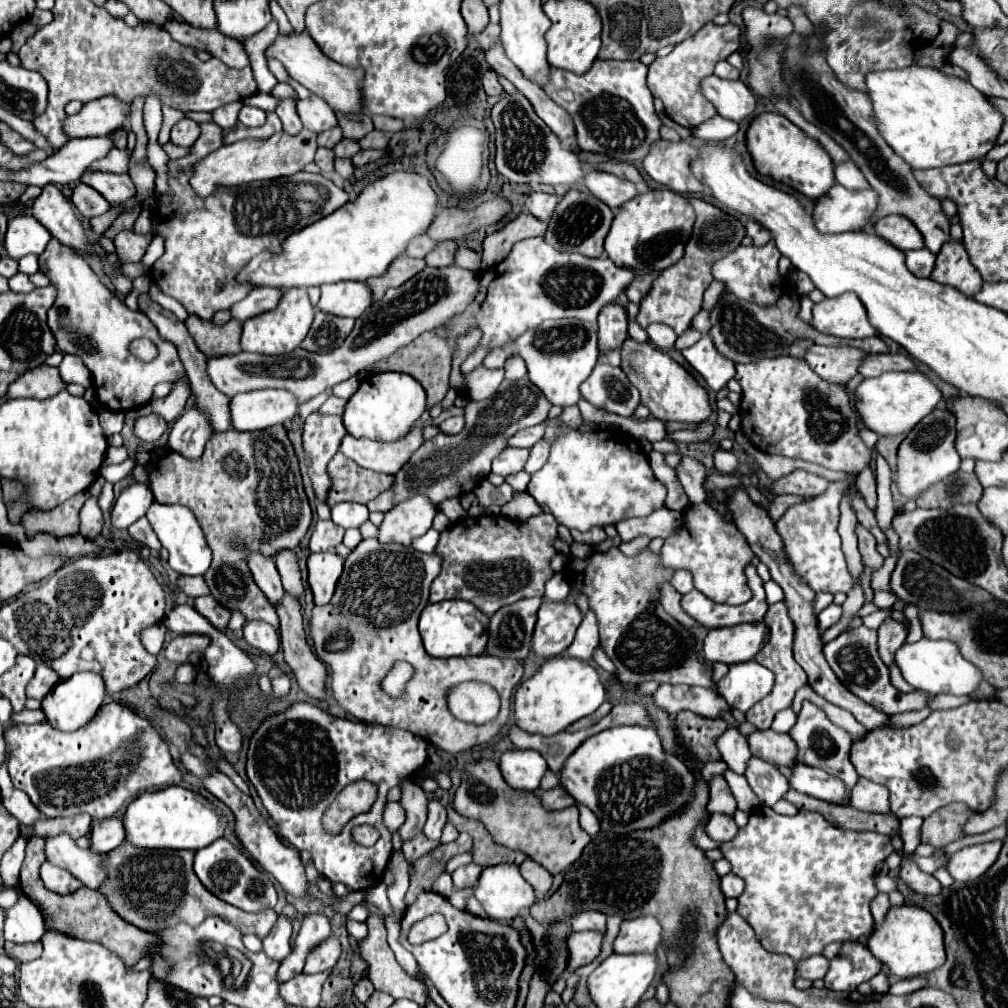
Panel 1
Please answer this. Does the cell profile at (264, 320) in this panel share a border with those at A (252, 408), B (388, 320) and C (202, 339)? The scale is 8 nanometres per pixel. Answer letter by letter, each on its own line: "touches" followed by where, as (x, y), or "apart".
A: apart
B: touches (270, 355)
C: touches (241, 336)

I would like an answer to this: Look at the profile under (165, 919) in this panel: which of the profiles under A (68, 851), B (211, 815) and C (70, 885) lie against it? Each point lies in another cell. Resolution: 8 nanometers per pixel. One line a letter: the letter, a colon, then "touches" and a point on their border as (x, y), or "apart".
A: touches (106, 871)
B: touches (158, 848)
C: apart

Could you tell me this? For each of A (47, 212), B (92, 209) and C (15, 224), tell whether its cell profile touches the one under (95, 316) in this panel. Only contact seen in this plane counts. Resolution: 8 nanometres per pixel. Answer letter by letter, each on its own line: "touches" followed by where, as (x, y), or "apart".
A: touches (67, 245)
B: apart
C: touches (45, 248)

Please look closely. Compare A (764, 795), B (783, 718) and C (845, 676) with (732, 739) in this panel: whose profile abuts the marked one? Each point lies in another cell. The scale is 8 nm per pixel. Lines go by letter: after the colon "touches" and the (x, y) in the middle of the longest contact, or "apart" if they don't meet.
A: touches (746, 765)
B: apart
C: apart

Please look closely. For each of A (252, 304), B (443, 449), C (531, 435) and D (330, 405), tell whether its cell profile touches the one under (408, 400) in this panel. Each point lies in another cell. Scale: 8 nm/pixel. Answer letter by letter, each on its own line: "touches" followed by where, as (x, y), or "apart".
A: apart
B: apart
C: apart
D: touches (344, 407)

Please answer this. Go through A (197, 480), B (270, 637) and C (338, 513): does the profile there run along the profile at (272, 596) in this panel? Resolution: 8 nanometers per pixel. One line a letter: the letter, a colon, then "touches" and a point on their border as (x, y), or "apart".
A: touches (256, 583)
B: apart
C: apart

